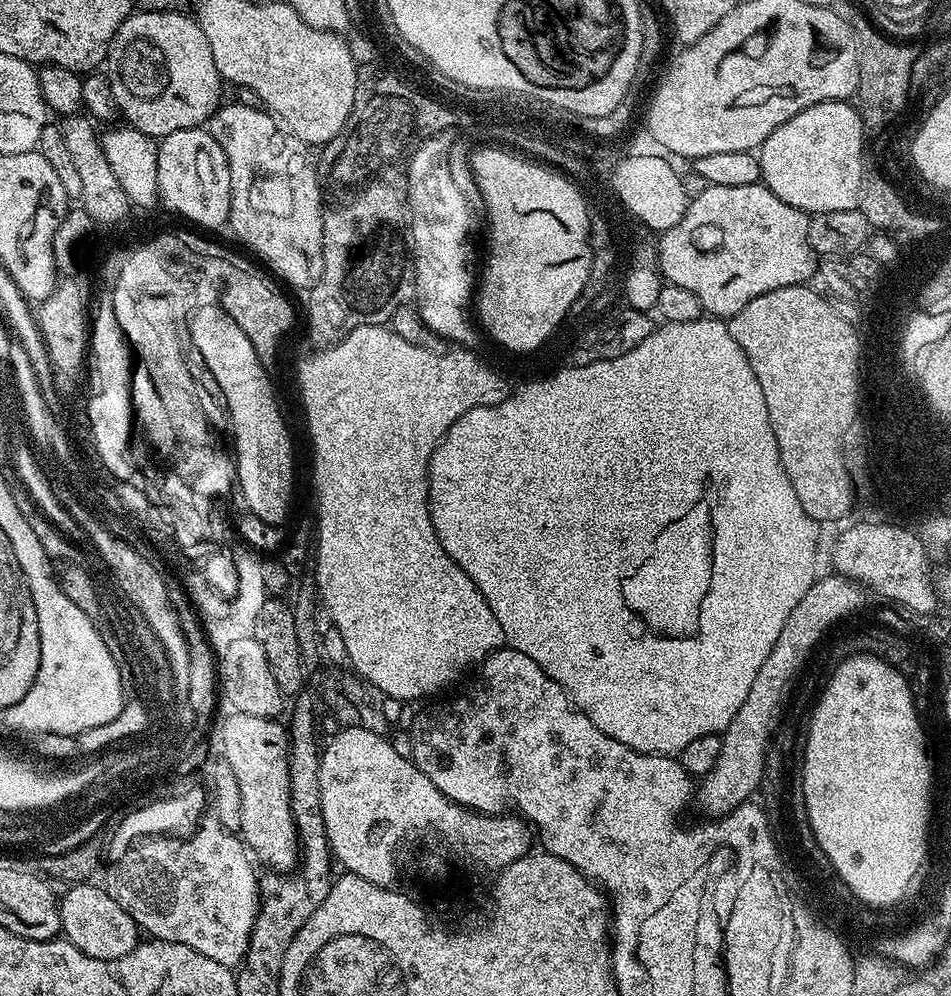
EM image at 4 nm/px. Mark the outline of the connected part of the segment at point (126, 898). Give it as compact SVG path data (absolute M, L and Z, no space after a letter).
M215 818L205 819L203 823L204 832L200 832L200 836L196 836L196 840L188 840L188 844L176 844L176 840L144 840L144 844L136 844L136 848L132 848L132 852L128 852L128 856L124 856L124 860L122 860L122 862L126 862L126 882L112 882L112 879L105 875L102 887L105 892L110 894L110 898L114 898L114 902L118 902L118 906L122 906L122 910L126 910L126 914L130 914L130 918L134 918L137 926L149 937L190 946L190 950L198 950L198 954L206 954L206 958L214 958L214 962L222 962L222 966L235 969L244 960L246 950L250 946L252 927L256 916L260 913L260 881L258 872L252 869L254 860L243 839L237 833L223 828Z

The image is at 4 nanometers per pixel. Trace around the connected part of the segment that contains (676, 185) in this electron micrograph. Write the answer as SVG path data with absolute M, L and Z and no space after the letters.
M626 155L624 161L617 163L614 183L620 188L619 197L628 200L628 208L632 208L639 217L644 216L647 224L656 224L658 234L663 234L678 222L682 222L682 214L686 214L689 197L686 190L682 190L680 172L672 169L673 161L663 155Z

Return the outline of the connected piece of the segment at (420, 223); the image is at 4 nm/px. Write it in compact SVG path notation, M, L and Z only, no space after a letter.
M440 131L435 133L430 142L424 144L419 155L416 156L415 164L412 166L411 172L408 173L408 214L410 217L410 248L414 253L414 267L416 270L416 299L415 307L418 309L420 316L426 322L426 326L430 326L430 330L438 336L444 337L449 342L455 342L457 345L468 346L472 339L475 338L476 332L472 329L472 320L468 317L468 303L474 300L474 276L472 280L472 264L468 261L468 248L464 243L472 236L472 204L468 201L465 189L458 182L453 181L453 175L450 174L450 168L447 166L448 148L453 142L454 136L451 131Z

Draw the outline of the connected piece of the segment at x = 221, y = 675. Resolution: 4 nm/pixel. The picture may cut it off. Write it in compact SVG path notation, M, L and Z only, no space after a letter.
M250 635L236 637L236 644L220 644L220 653L216 655L216 675L218 677L218 704L228 714L254 714L258 718L271 720L279 717L284 708L284 691L274 682L270 674L270 662L266 662L266 653L262 646Z

